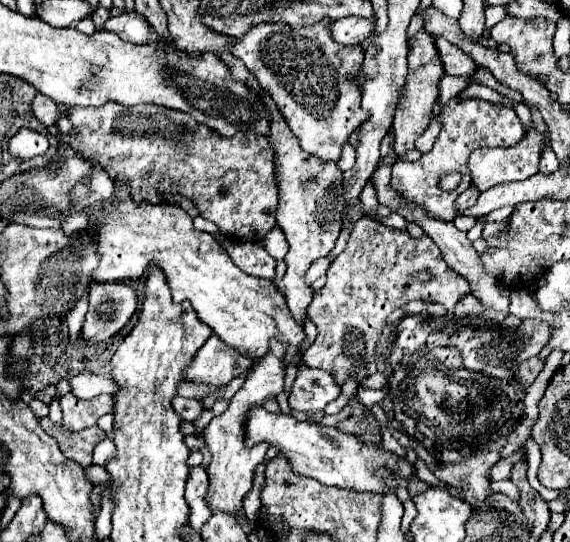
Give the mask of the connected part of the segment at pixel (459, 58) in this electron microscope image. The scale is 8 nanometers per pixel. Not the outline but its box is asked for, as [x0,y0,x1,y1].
[434,36,476,76]

